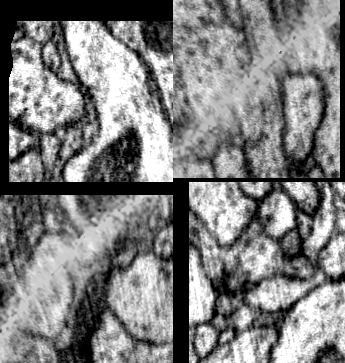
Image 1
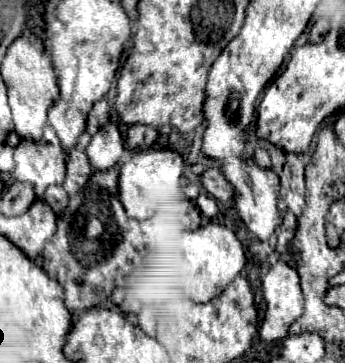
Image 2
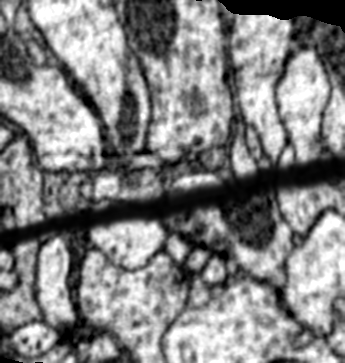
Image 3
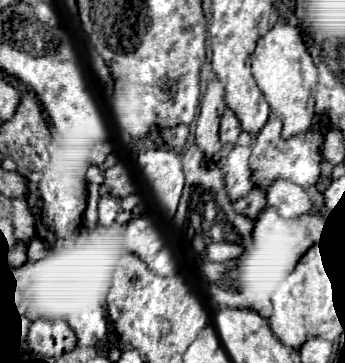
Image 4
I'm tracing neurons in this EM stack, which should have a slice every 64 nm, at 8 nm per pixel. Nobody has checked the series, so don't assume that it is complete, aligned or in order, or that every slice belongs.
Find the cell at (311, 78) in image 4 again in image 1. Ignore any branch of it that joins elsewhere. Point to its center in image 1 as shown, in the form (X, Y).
(302, 95)

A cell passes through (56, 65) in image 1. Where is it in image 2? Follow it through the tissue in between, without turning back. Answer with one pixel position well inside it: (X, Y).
(322, 28)

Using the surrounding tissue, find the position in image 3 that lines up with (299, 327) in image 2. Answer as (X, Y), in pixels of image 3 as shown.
(41, 315)

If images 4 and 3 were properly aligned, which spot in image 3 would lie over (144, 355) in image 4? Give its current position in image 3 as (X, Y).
(118, 337)

